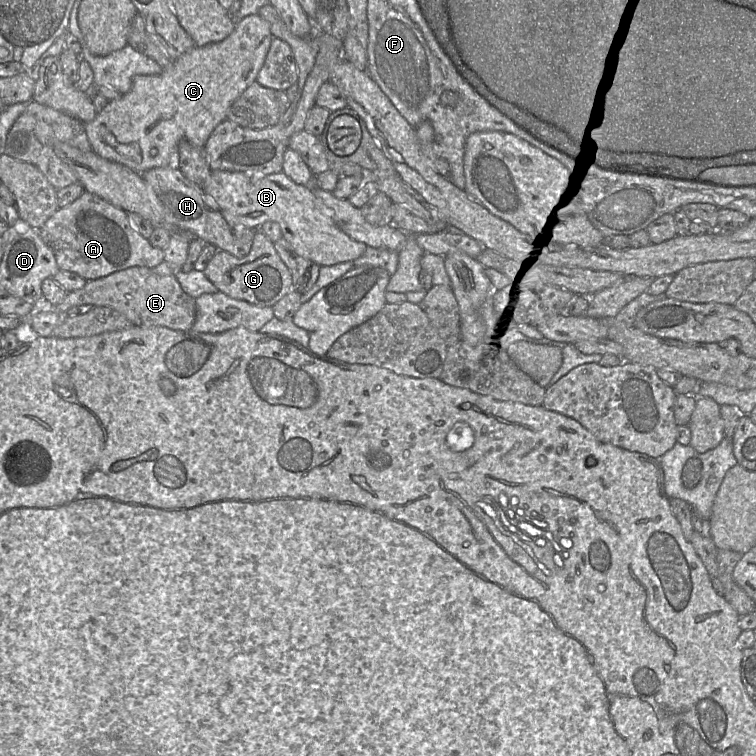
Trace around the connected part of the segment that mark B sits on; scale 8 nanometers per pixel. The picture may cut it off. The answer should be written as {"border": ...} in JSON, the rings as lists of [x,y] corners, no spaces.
{"border":[[[213,170],[203,188],[218,204],[231,226],[260,229],[267,221],[277,222],[283,237],[295,252],[320,266],[353,261],[364,254],[365,243],[345,234],[314,195],[310,185],[292,181],[284,172],[255,175],[238,171]]]}

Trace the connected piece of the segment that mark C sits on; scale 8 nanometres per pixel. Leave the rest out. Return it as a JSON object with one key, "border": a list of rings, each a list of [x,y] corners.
{"border":[[[258,14],[248,15],[235,22],[233,31],[224,40],[194,46],[172,59],[160,74],[135,76],[129,92],[109,101],[94,120],[84,123],[92,151],[142,174],[152,168],[178,168],[178,146],[181,140],[204,147],[214,129],[227,119],[227,111],[233,102],[256,81],[273,39],[269,23]]]}

